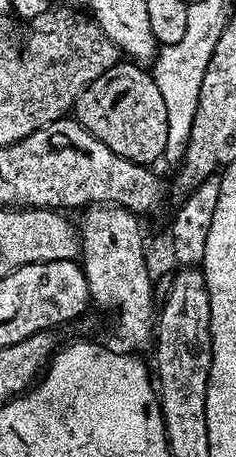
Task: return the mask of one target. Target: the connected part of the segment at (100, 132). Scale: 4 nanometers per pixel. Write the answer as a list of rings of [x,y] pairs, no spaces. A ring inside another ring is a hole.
[[[118,61],[79,96],[75,117],[111,152],[132,162],[153,164],[164,155],[168,140],[167,107],[154,75],[141,64]],[[133,65],[133,66],[132,66]]]

